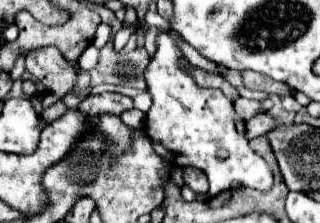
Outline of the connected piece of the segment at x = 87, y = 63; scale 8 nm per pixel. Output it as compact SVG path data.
M90 45L82 55L80 55L80 67L84 71L90 71L94 69L94 65L98 65L98 55L100 55L100 49L96 45Z

